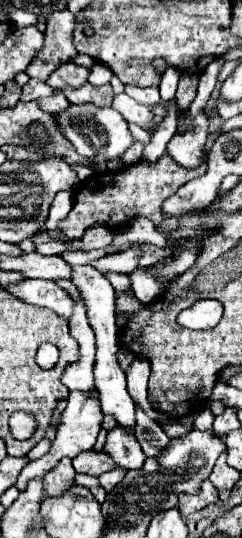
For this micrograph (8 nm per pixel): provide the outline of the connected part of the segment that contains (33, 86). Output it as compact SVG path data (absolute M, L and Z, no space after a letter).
M29 80L25 86L23 86L23 92L21 92L21 100L23 102L29 102L29 100L37 100L41 96L51 96L53 94L53 88L47 86L45 82L41 80Z

